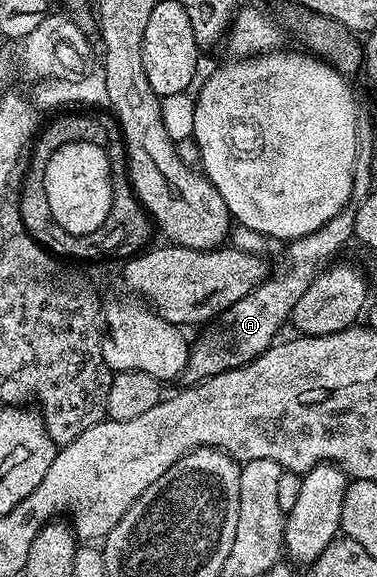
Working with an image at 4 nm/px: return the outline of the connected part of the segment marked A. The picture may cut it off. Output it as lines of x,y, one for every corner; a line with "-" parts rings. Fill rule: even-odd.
349,204
342,208
336,216
326,220
322,228
310,232
301,238
293,238
284,250
284,267
273,273
261,286
254,288
251,294
242,296
238,304
225,310
219,320
213,321
208,330
197,342
191,343
188,352
188,366
182,378
185,383
195,384
210,376
218,376
227,370
245,366
253,362
260,354
265,354
277,341
280,329
291,319
294,304
298,304
298,296
310,288
322,267
329,263
334,254
354,238
355,205

